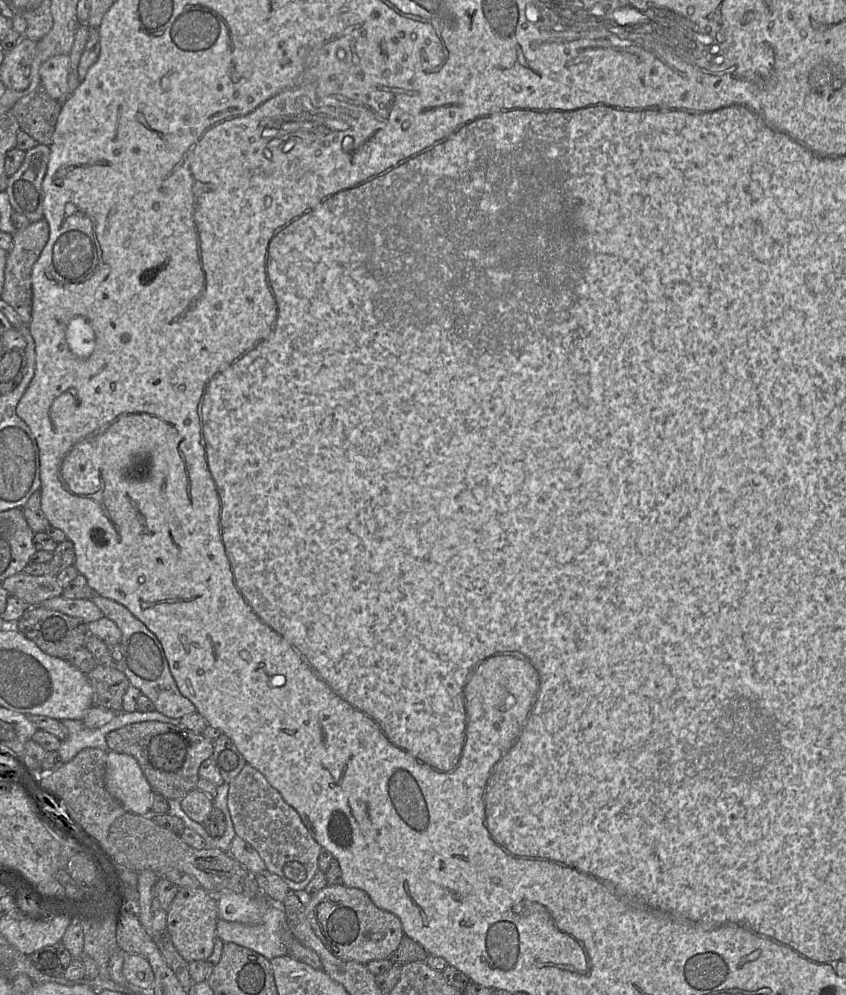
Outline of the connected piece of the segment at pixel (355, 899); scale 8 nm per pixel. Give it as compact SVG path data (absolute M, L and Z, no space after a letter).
M326 885L305 905L306 917L323 944L338 958L363 964L389 958L399 946L404 931L400 919L378 908L368 894L355 887Z

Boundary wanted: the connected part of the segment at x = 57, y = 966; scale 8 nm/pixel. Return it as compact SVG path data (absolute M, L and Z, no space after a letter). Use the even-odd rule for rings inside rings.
M62 941L35 951L29 958L40 972L52 977L64 977L74 959Z

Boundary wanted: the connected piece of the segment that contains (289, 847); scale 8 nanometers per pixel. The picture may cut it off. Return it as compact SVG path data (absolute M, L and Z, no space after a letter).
M248 763L229 783L227 800L235 834L249 843L263 859L267 870L282 878L292 891L305 890L319 870L322 846L310 834L297 811Z

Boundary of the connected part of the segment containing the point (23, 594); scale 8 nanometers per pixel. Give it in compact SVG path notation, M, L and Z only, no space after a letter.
M21 572L6 578L1 584L10 595L22 599L30 606L59 597L63 590L52 574L32 576Z

